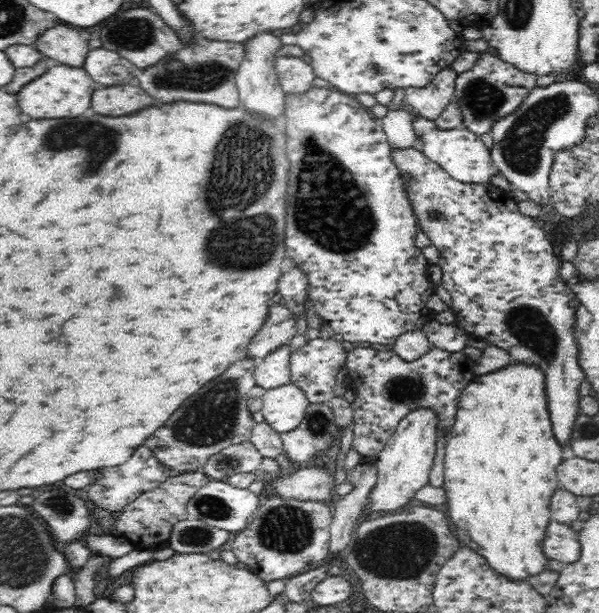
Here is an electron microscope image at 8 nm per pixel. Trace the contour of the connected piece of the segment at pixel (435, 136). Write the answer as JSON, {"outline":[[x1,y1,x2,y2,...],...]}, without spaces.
{"outline":[[410,110,409,112,413,114,412,123,418,136,418,147,431,162,443,167,449,173,449,176,455,180,460,180,462,183,490,183,491,177,498,170,491,158,489,149,487,149,487,146,485,146,479,136,462,127,451,130,439,130,435,127,435,123,432,120,425,119,421,115,415,114,416,112]]}

